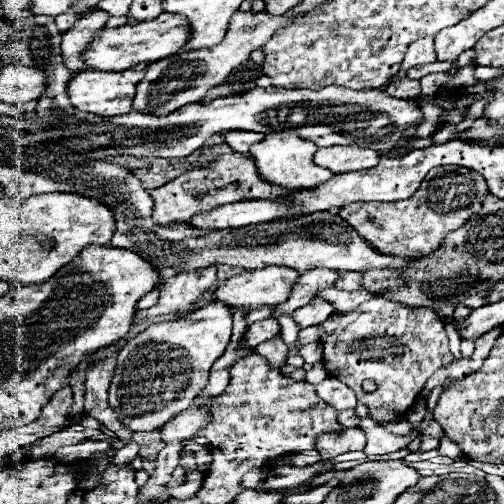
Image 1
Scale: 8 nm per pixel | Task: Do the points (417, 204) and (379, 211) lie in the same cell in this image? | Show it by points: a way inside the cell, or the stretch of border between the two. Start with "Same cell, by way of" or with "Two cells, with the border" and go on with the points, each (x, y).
Same cell, by way of (408, 212)

